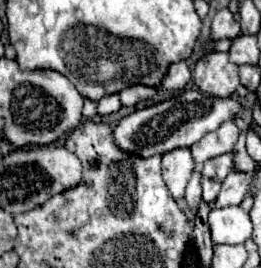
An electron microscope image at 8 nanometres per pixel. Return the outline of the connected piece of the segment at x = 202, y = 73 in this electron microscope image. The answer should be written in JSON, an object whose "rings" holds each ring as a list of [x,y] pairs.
{"rings":[[[212,51],[198,61],[194,71],[194,83],[206,95],[230,97],[240,85],[238,65],[230,63],[228,53]]]}

